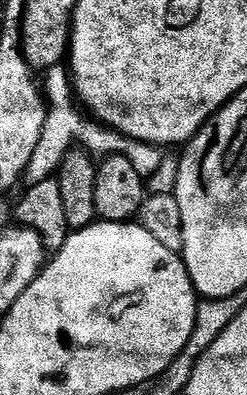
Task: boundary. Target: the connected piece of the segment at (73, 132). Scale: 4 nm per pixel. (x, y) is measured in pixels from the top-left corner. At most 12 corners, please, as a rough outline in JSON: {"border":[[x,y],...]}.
{"border":[[64,63],[44,73],[47,111],[23,177],[43,182],[70,148],[122,156],[148,195],[174,195],[180,159],[127,138],[79,103]]}

